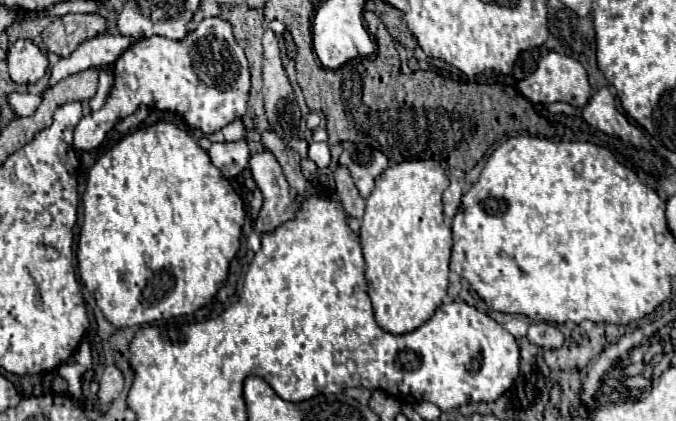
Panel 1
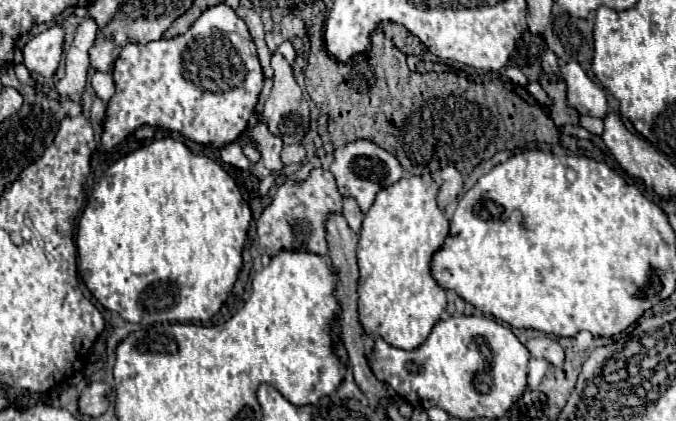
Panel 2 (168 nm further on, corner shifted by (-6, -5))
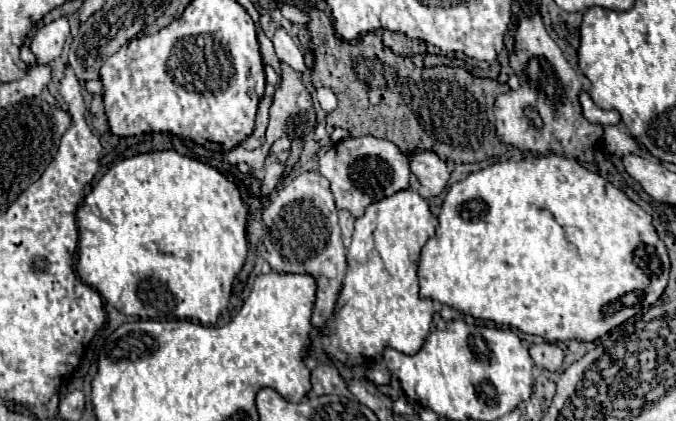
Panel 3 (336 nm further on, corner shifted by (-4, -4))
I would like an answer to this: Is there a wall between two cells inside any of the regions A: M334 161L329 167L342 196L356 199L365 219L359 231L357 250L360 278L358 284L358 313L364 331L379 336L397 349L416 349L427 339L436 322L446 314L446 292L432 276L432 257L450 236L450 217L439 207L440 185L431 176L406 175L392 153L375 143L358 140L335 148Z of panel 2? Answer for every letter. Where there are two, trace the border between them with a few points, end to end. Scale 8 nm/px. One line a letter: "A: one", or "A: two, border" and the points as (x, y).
A: two, border (405, 175), (384, 186), (375, 195), (371, 206), (365, 214)

